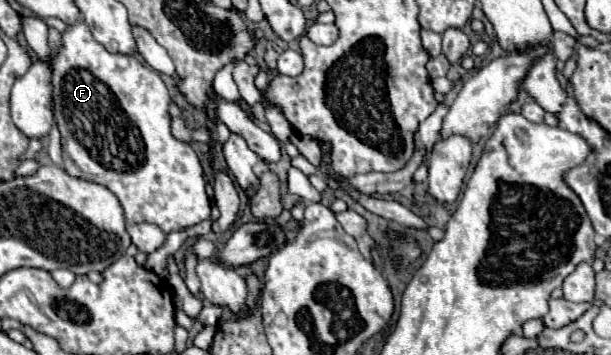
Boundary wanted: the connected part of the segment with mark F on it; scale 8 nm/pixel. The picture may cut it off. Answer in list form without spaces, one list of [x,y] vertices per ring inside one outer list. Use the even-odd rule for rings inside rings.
[[[85,22],[69,26],[61,38],[63,50],[55,56],[53,66],[53,102],[63,154],[77,168],[75,176],[107,186],[121,202],[127,224],[151,222],[169,234],[209,220],[211,202],[205,192],[201,162],[189,144],[179,142],[171,134],[171,116],[167,110],[171,98],[159,72],[151,70],[135,56],[107,52],[93,40]]]

